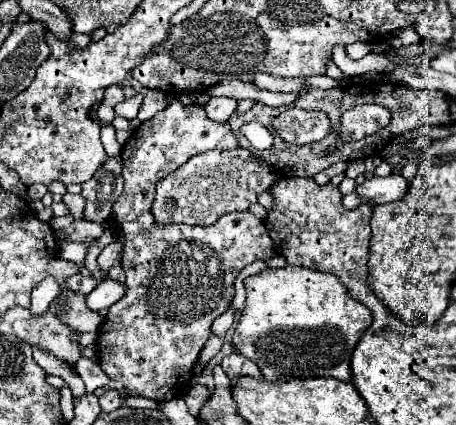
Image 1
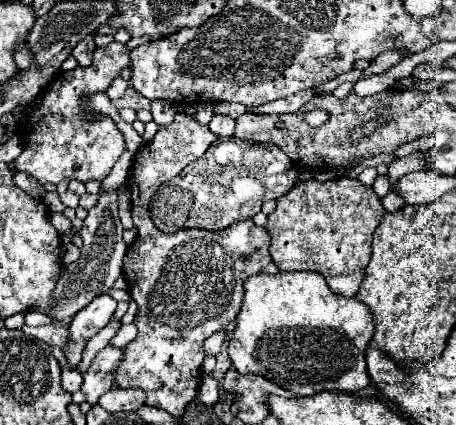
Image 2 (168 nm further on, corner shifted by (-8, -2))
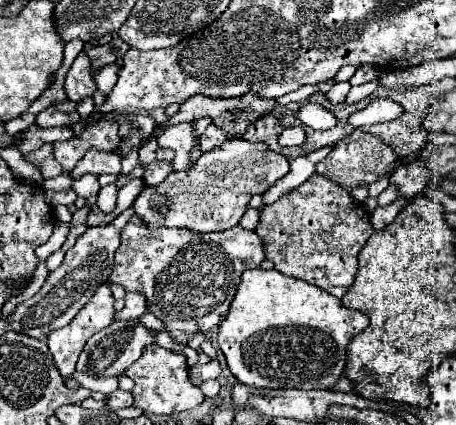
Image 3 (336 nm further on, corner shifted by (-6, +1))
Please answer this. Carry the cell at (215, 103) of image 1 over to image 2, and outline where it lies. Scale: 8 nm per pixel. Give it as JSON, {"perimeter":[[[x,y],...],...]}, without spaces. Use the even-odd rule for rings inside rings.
{"perimeter":[[[214,115],[208,129],[216,135],[216,137],[224,137],[230,139],[234,135],[234,119],[224,117],[224,115]]]}

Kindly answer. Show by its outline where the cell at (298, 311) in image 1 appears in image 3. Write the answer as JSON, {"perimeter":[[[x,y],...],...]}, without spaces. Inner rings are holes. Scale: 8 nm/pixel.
{"perimeter":[[[246,270],[236,296],[230,304],[226,320],[218,328],[218,346],[226,356],[230,372],[254,388],[302,388],[302,390],[328,390],[342,376],[348,360],[346,346],[350,340],[368,326],[364,312],[346,308],[336,296],[304,280],[290,278],[278,270]]]}

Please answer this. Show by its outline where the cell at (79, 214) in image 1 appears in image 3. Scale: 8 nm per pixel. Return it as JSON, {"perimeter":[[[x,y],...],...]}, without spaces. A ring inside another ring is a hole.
{"perimeter":[[[84,174],[82,178],[74,180],[72,190],[74,190],[78,196],[82,196],[82,198],[92,200],[92,198],[98,194],[98,190],[100,190],[100,186],[98,186],[98,176],[94,176],[94,174]]]}

